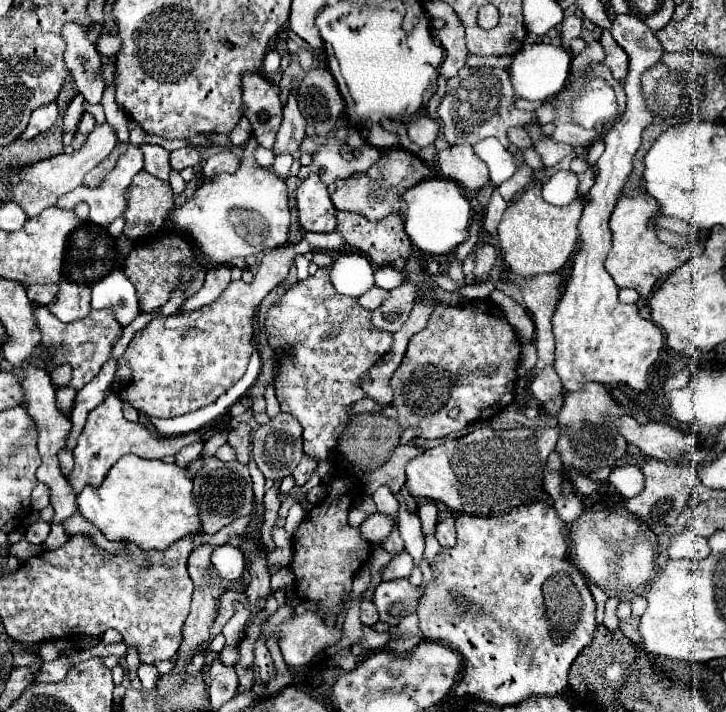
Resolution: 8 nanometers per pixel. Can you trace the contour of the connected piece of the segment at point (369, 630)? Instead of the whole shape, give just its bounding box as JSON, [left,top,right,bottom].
[355,625,391,651]

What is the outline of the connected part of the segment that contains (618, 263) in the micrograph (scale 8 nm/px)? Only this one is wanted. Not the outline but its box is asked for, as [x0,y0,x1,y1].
[605,187,707,297]

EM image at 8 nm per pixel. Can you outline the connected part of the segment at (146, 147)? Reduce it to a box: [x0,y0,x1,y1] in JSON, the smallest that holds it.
[139,143,169,181]

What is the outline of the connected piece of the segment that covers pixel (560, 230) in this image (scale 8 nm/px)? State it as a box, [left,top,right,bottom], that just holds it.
[499,183,583,277]

